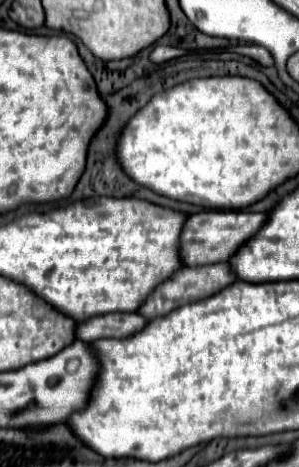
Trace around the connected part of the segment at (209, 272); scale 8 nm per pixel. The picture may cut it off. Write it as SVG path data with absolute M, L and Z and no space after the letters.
M225 263L201 265L201 267L181 267L169 279L165 279L163 283L159 283L159 289L155 289L155 291L151 291L147 295L147 299L137 309L137 313L143 315L145 319L161 317L161 315L167 315L169 311L173 311L173 309L177 309L181 305L187 305L191 301L199 301L203 297L211 297L213 293L219 293L219 289L231 285L233 281L235 281L235 277L231 277L231 271L227 269Z

